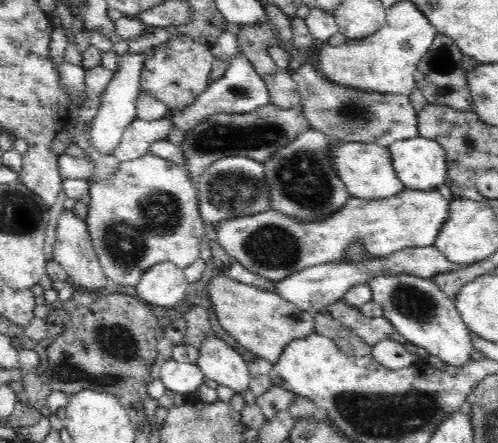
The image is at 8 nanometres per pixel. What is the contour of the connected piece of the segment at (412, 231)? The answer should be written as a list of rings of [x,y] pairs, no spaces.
[[[436,188],[404,189],[395,197],[383,199],[351,196],[327,221],[292,221],[268,209],[258,214],[220,218],[220,222],[216,222],[215,239],[246,270],[279,281],[311,266],[336,263],[344,256],[346,246],[358,238],[367,254],[384,257],[407,248],[432,246],[450,216],[451,200],[452,197],[444,198]]]

